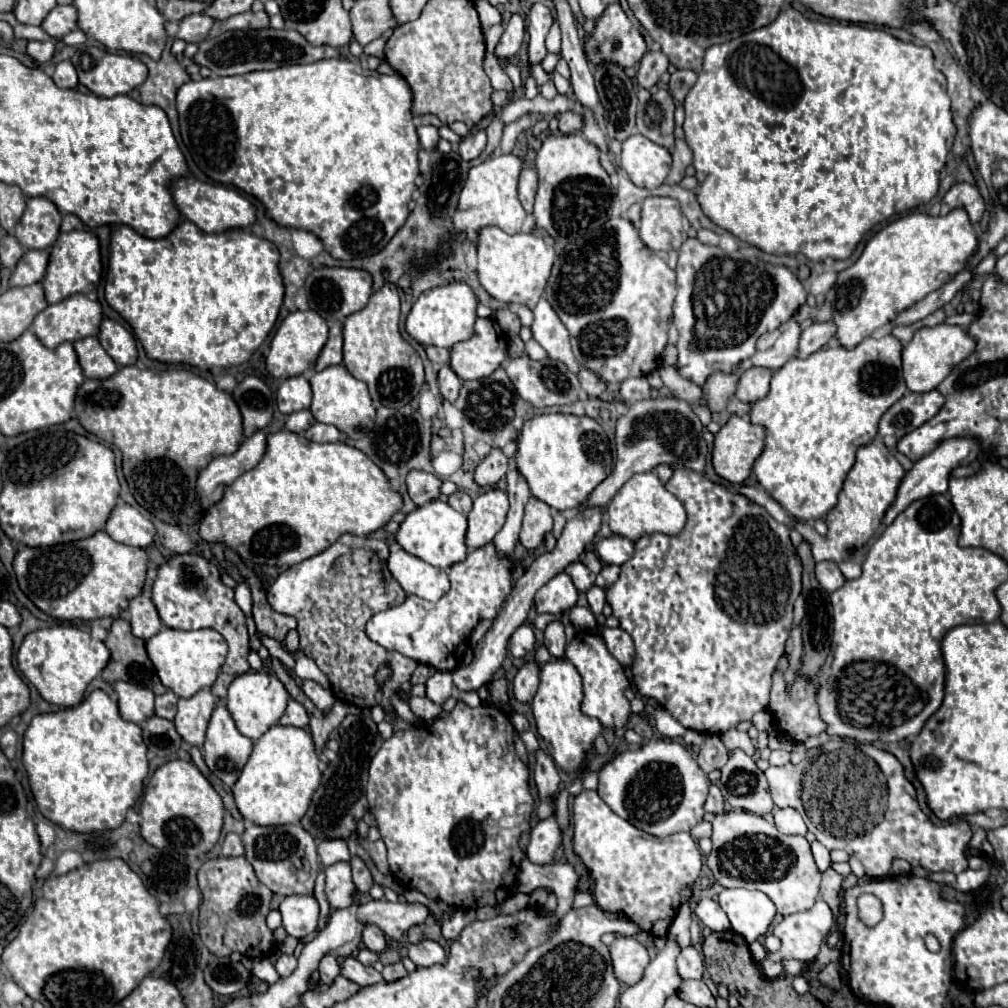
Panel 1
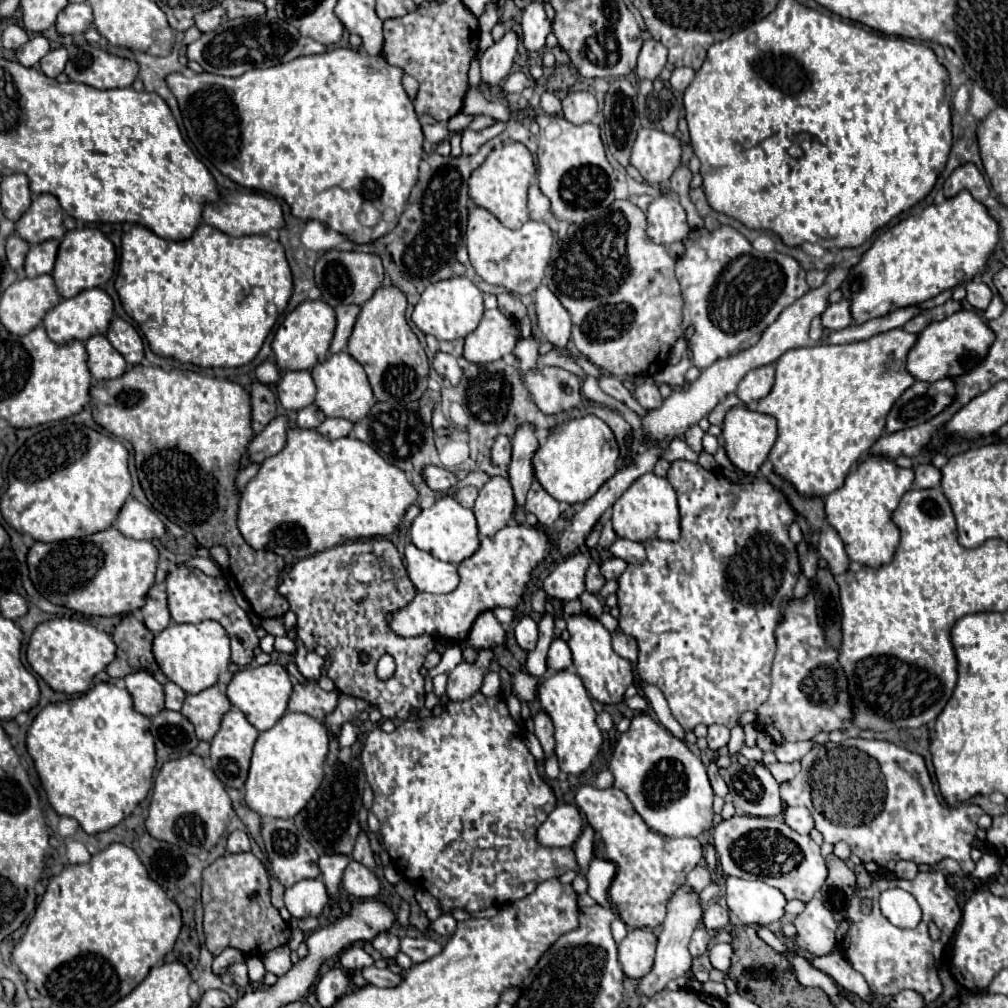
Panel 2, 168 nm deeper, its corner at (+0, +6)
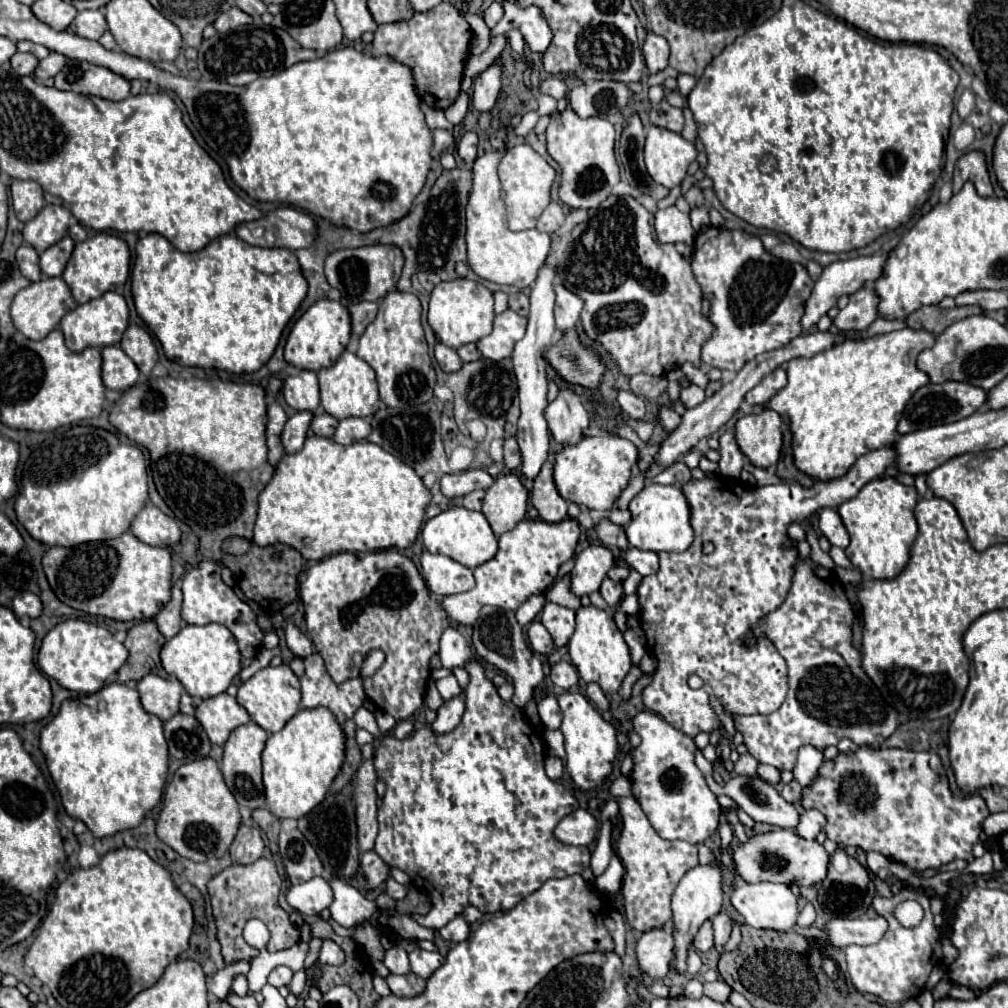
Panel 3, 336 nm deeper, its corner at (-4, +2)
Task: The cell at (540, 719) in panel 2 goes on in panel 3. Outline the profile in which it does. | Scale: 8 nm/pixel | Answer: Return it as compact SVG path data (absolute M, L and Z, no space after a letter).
M545 696L545 698L541 698L541 702L539 702L539 716L541 716L543 724L545 724L547 728L551 728L551 730L555 730L555 728L561 726L563 712L561 712L555 696Z

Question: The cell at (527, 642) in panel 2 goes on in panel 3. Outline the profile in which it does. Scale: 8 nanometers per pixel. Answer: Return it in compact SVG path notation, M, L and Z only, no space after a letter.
M539 620L531 622L531 626L527 630L527 636L529 636L529 642L531 642L533 650L539 652L539 654L551 654L555 650L555 642L553 642L551 634L547 632L547 628Z

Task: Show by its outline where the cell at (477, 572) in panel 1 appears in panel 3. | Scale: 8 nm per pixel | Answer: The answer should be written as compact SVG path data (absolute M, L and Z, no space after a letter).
M565 518L557 524L543 520L521 520L513 530L499 536L497 556L473 570L477 582L475 588L443 598L441 606L457 624L473 624L479 618L481 606L485 604L503 610L517 610L531 594L541 594L547 586L551 586L559 566L575 554L577 538L579 524L573 518Z

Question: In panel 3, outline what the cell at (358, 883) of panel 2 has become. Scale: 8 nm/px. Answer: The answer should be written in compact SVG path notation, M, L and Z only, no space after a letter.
M369 850L369 852L361 854L361 870L367 880L367 888L375 888L389 878L391 866L385 864L375 850Z

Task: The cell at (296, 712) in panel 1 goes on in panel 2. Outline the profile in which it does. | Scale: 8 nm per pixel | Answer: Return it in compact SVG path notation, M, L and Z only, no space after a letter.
M307 682L305 686L295 684L293 694L289 698L291 712L303 712L315 720L323 720L337 706L339 692L325 692L315 682Z

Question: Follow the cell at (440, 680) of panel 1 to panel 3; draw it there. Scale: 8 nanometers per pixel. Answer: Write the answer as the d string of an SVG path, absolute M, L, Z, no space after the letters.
M455 676L441 678L441 680L437 680L435 684L437 684L437 688L439 688L439 692L441 692L441 696L443 696L445 700L451 700L451 698L455 698L455 696L461 694L461 688L459 688Z

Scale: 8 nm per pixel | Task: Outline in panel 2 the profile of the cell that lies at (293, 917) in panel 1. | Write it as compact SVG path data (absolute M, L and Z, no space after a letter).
M321 878L297 882L285 890L285 908L295 920L309 916L317 918L323 912L325 904L329 904L329 894Z

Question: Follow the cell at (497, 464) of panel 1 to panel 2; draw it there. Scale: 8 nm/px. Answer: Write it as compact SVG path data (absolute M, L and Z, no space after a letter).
M497 436L491 448L491 464L507 466L511 460L511 440L507 436Z

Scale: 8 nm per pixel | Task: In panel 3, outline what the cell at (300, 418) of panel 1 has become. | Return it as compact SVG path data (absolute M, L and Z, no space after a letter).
M325 412L317 414L315 420L311 422L311 430L317 434L317 436L323 436L323 438L331 438L333 432L337 428L337 420Z

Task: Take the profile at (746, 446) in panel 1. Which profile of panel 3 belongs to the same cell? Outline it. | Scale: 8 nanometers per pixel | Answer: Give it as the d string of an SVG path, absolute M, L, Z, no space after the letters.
M765 408L759 414L743 416L735 424L737 444L743 454L759 468L769 468L779 462L783 432L781 432L781 416Z

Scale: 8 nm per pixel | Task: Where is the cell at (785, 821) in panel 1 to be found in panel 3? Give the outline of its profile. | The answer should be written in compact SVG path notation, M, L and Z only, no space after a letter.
M805 810L801 814L801 820L799 820L799 826L795 828L797 834L805 840L815 840L817 834L823 830L825 826L825 816L819 812L819 810Z

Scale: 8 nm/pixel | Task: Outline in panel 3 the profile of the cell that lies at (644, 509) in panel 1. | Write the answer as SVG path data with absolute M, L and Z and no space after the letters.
M647 484L629 504L633 520L625 526L629 544L639 550L651 552L685 552L693 542L691 508L679 486Z

